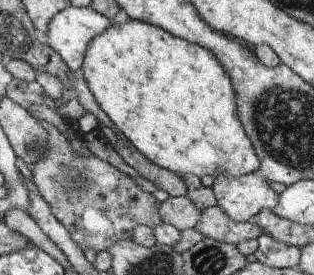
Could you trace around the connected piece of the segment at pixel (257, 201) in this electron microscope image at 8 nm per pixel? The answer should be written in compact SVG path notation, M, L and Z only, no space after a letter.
M260 170L234 178L220 176L212 188L217 207L234 222L251 221L265 209L273 210L278 194L270 188Z

